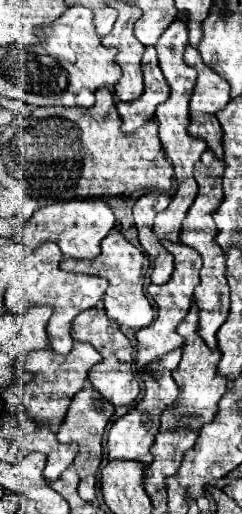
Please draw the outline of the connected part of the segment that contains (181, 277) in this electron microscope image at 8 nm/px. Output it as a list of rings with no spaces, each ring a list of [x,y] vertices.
[[[162,240],[162,244],[174,256],[174,272],[172,272],[172,278],[166,284],[162,284],[162,286],[150,284],[148,286],[148,294],[154,300],[156,318],[154,318],[154,322],[150,326],[146,326],[146,328],[142,328],[142,330],[136,332],[136,340],[138,340],[138,346],[136,346],[138,348],[136,368],[138,370],[146,370],[146,366],[152,360],[156,360],[156,358],[160,358],[160,356],[164,356],[164,354],[168,354],[174,348],[180,348],[184,344],[184,338],[176,332],[176,326],[184,320],[184,316],[186,316],[186,312],[190,308],[190,300],[192,300],[194,288],[200,282],[200,276],[198,276],[198,272],[202,268],[200,254],[194,248],[190,248],[188,244],[182,244],[182,242],[178,242],[178,244],[166,244],[166,240]]]

